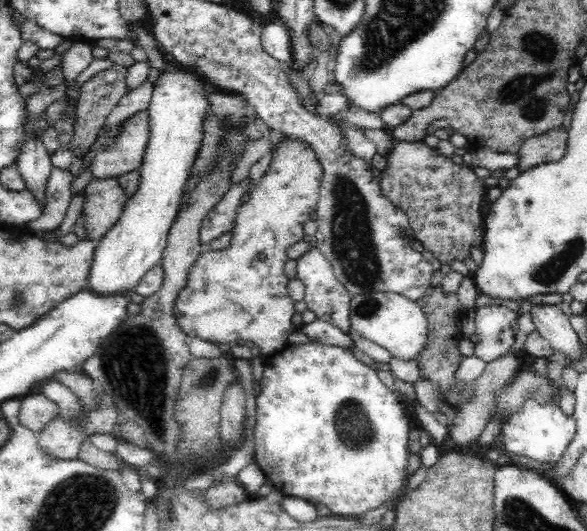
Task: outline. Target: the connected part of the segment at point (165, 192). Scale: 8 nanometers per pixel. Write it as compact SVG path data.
M169 67L167 73L161 73L159 81L153 88L153 98L149 105L149 139L144 151L141 165L141 185L139 189L130 196L125 204L124 210L113 224L113 227L106 231L106 234L97 241L93 251L93 261L89 267L89 276L85 288L101 296L111 294L126 294L134 289L141 281L141 278L155 265L161 263L166 248L166 241L172 223L176 219L179 199L185 183L192 171L193 161L197 156L197 149L201 144L201 123L208 115L209 107L205 87L209 90L219 91L206 84L201 76L194 71L188 71L184 67Z

